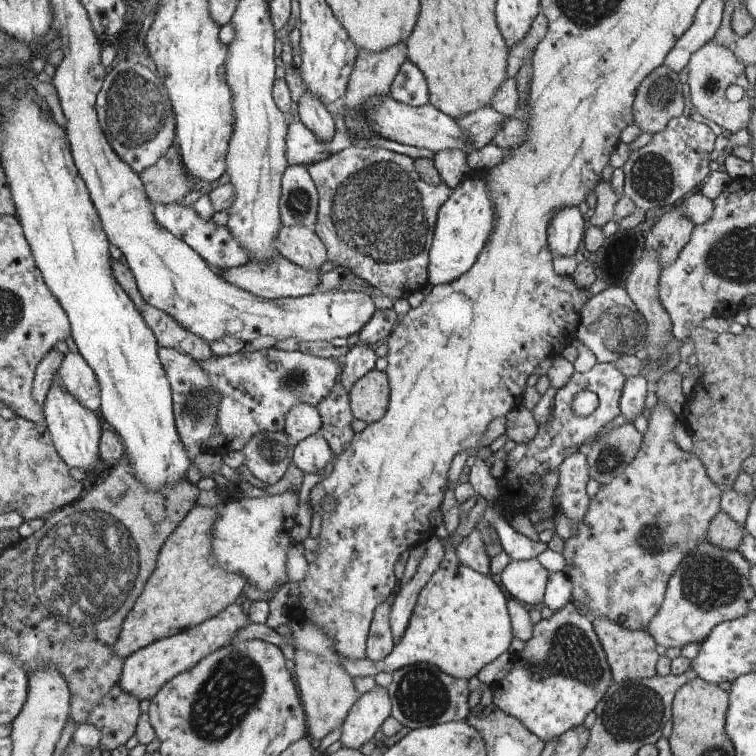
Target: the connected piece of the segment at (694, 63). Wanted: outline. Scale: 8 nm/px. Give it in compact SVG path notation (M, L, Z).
M714 39L708 41L704 48L700 48L700 52L694 52L690 57L688 67L688 81L690 86L690 101L698 113L705 118L713 120L720 124L720 127L734 134L740 129L744 129L751 121L751 107L748 101L737 101L731 103L726 99L726 88L736 84L743 88L746 93L749 84L746 79L745 66L734 56L734 51L727 46L716 44Z

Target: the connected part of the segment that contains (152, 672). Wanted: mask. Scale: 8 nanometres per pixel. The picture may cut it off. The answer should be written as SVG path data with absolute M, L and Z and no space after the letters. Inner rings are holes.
M241 601L228 606L226 610L216 614L214 618L205 620L202 624L180 631L174 636L167 636L155 640L147 647L140 648L130 656L123 659L122 675L119 678L119 685L124 692L135 696L140 702L144 700L154 700L162 687L180 673L190 670L202 659L206 659L216 649L226 645L240 628L248 624L249 615L246 615Z

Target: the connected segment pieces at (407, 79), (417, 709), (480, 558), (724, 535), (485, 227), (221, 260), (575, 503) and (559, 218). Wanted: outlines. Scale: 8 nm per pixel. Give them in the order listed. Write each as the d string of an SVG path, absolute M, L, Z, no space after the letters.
M410 59L403 66L391 85L391 96L404 104L422 106L429 102L429 88L426 77Z
M420 663L394 671L393 681L387 690L391 700L391 715L411 730L464 721L470 714L468 681L450 676L431 664Z
M473 529L466 536L462 543L456 548L456 556L459 556L460 562L476 572L482 572L483 575L490 575L491 559L486 552L482 534L478 529Z
M721 510L710 520L706 538L718 548L739 550L745 533L744 525L734 522L734 519L730 518L730 514Z
M484 178L464 179L460 186L451 188L452 194L440 207L439 222L435 228L435 242L431 248L428 282L431 286L446 284L459 279L475 266L480 252L487 246L496 225L496 209Z
M156 204L155 218L168 229L168 232L174 236L180 237L187 242L203 259L207 261L210 268L214 270L224 270L226 268L240 267L250 261L248 252L240 246L240 242L232 236L230 230L226 228L226 224L217 226L211 220L204 220L194 210L193 206L184 204Z
M574 453L560 464L558 483L558 504L564 516L572 522L574 534L578 533L578 526L582 524L590 506L590 498L586 493L586 483L590 472L587 456Z
M579 207L562 208L556 212L552 219L551 226L547 230L547 242L551 249L551 258L560 258L560 256L574 257L578 252L580 241L584 236L587 227L587 218L582 216Z

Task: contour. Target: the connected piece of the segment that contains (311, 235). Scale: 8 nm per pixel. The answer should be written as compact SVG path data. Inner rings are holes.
M284 226L284 230L278 232L274 246L281 256L310 272L321 273L321 266L328 262L327 246L314 228Z

